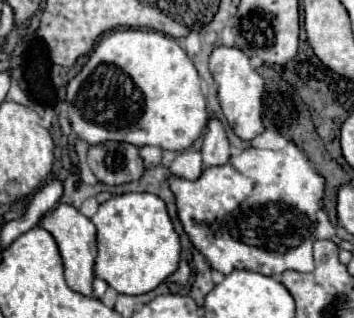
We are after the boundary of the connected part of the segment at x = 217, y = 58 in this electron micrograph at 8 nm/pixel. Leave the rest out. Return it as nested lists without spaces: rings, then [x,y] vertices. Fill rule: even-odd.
[[[216,46],[214,52],[210,54],[210,72],[214,82],[218,84],[218,100],[222,106],[222,112],[234,132],[242,140],[252,140],[258,136],[264,126],[262,126],[262,94],[264,94],[264,80],[262,76],[252,68],[250,58],[236,46]]]

